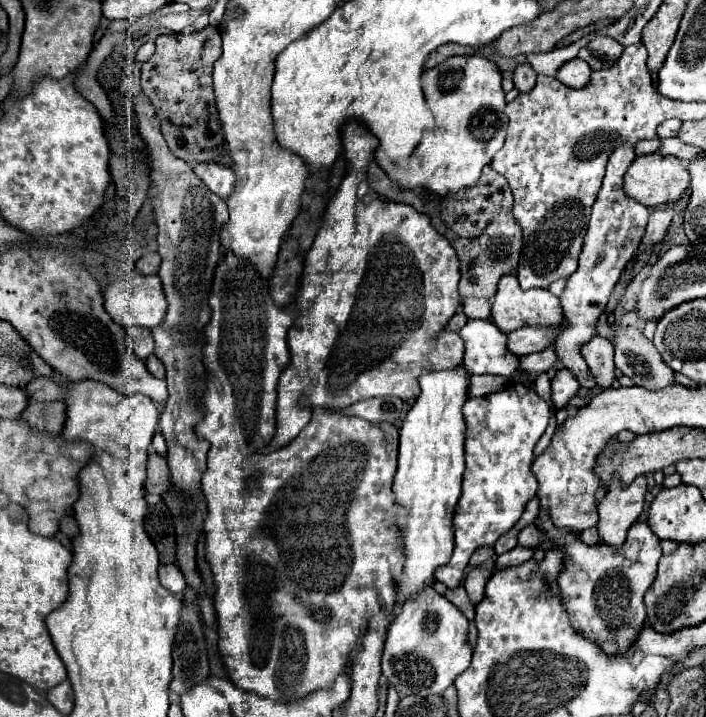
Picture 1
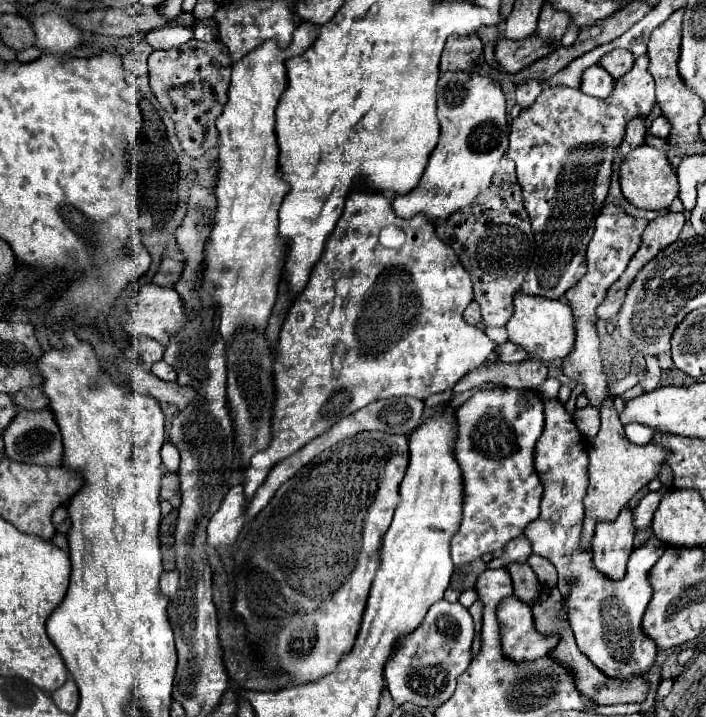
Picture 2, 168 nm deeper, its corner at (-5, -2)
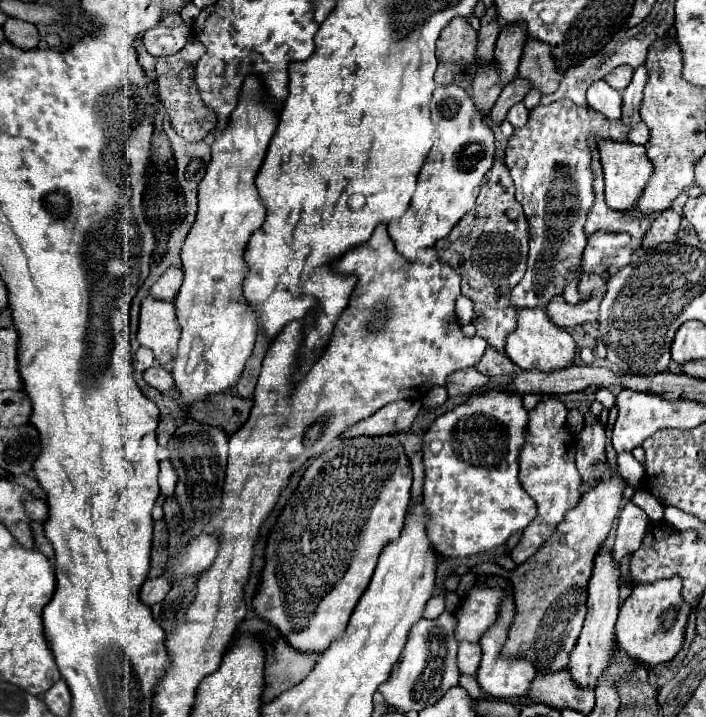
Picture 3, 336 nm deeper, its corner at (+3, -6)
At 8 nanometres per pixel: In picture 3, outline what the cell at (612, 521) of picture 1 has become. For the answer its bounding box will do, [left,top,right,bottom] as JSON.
[570,551,620,689]

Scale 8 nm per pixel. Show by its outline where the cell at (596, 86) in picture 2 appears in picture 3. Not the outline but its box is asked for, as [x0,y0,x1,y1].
[588,81,622,121]

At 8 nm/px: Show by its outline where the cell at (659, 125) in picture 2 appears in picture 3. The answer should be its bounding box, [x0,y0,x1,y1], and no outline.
[622,123,650,145]

